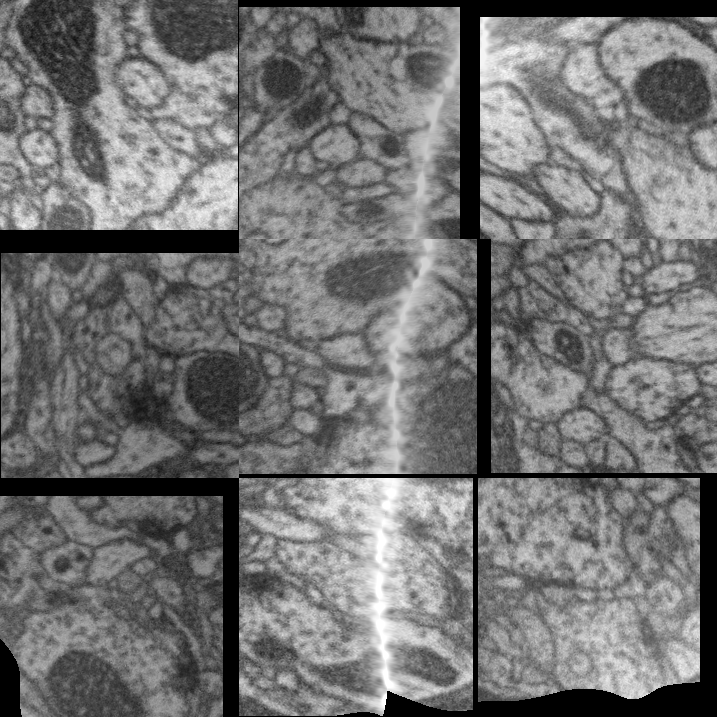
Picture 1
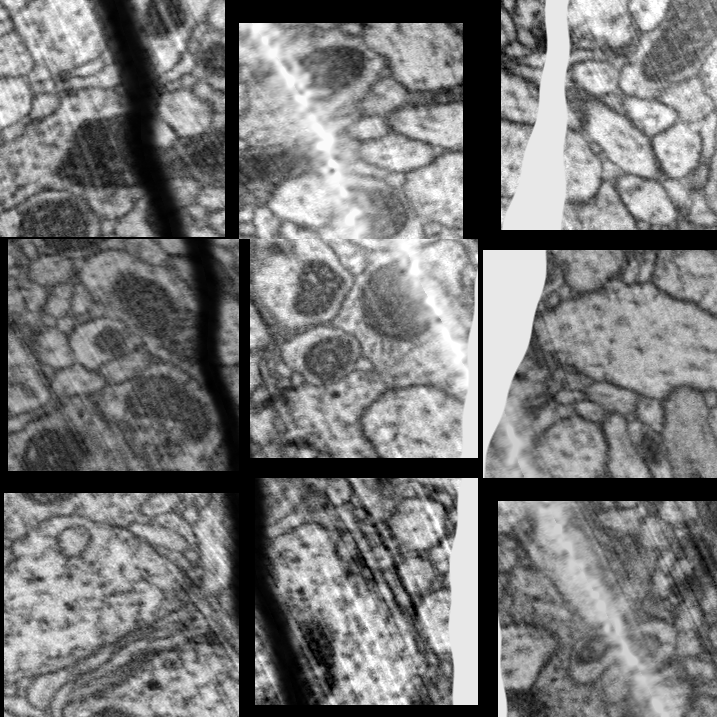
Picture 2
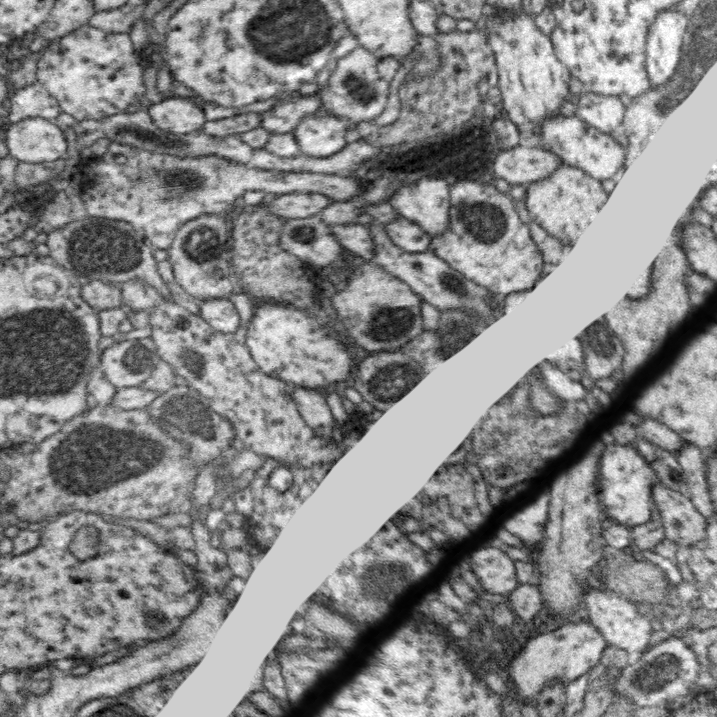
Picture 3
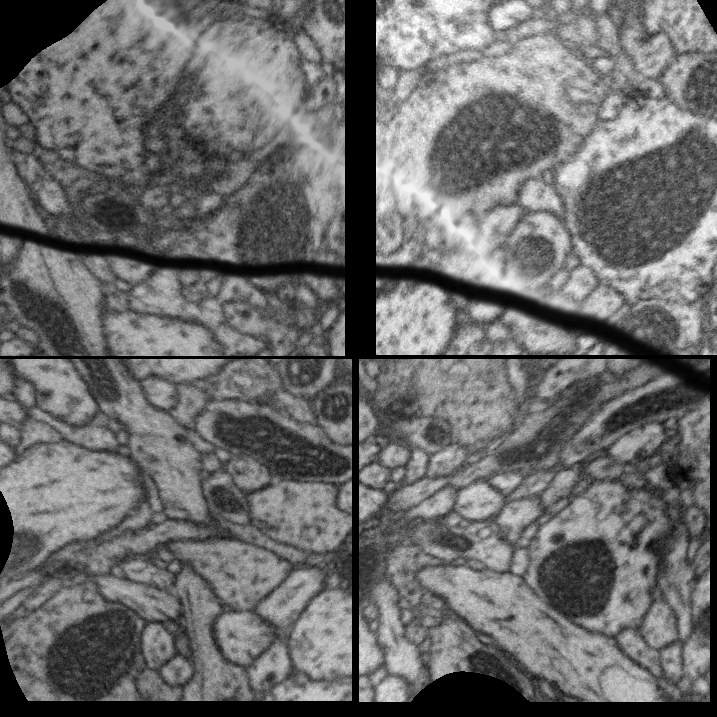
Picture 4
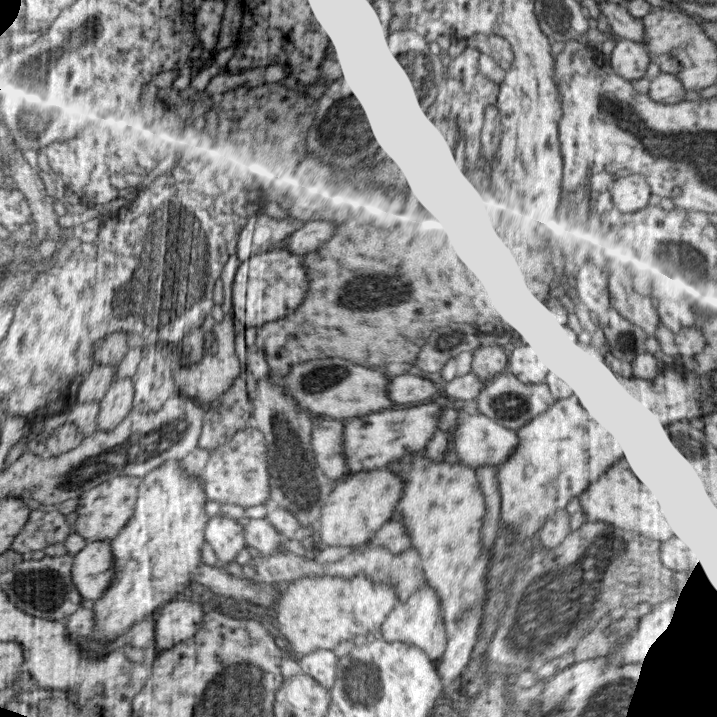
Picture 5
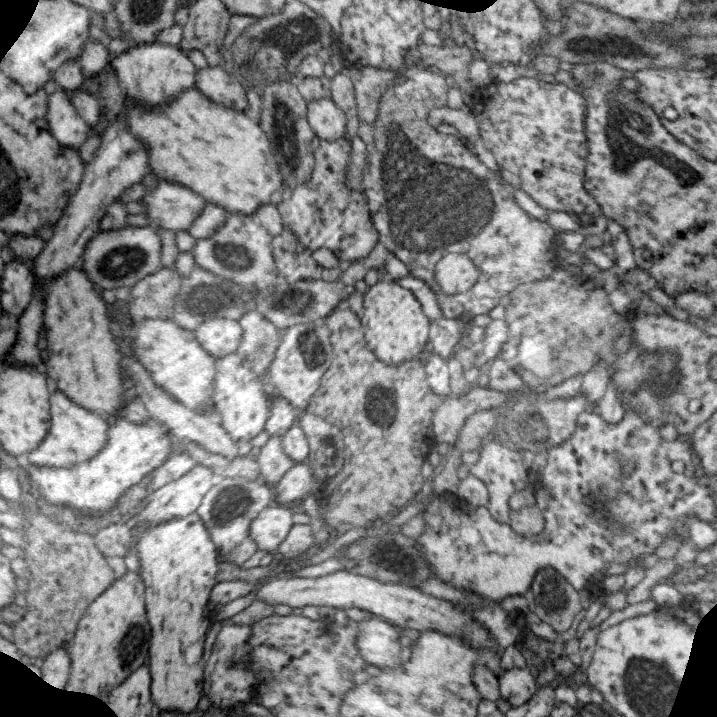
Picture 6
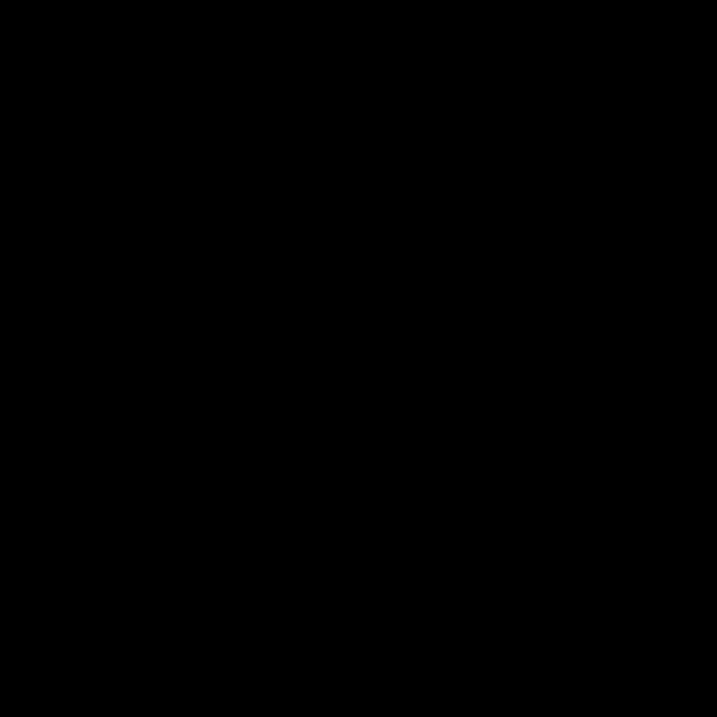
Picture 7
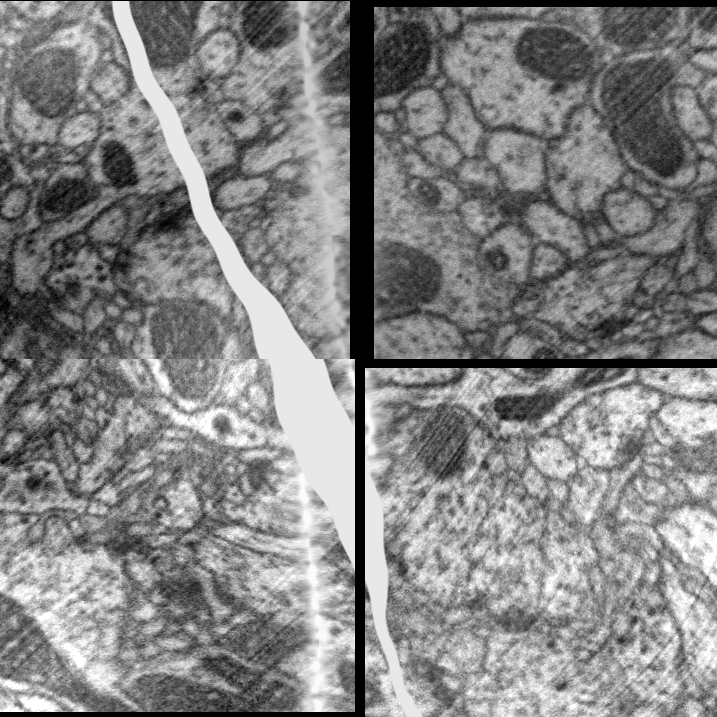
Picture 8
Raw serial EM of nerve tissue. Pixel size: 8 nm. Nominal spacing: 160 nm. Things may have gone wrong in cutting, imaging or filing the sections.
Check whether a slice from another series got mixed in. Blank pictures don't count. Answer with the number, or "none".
none

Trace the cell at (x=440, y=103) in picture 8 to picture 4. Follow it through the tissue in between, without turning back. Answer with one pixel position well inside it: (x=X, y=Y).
(x=476, y=503)

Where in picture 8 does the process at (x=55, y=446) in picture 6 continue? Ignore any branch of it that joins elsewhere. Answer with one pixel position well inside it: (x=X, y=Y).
(x=691, y=115)

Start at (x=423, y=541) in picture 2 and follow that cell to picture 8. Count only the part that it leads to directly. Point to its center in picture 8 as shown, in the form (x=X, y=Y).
(x=554, y=458)

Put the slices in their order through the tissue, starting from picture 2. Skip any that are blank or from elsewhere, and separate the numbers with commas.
2, 3, 4, 6, 5, 1, 8

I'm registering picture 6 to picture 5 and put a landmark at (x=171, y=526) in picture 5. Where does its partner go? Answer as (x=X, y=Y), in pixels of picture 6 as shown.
(x=186, y=153)

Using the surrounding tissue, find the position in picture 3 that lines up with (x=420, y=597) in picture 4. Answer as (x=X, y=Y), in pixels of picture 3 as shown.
(x=456, y=70)

